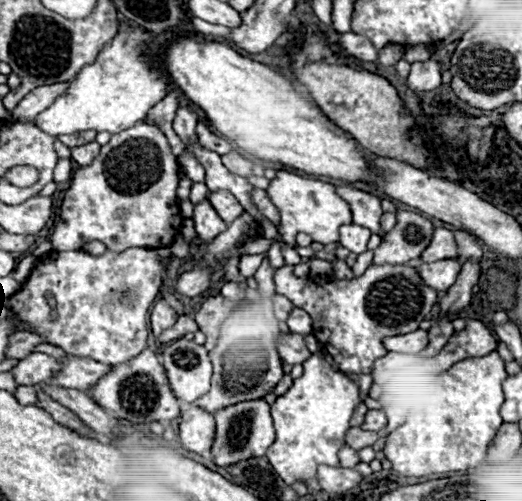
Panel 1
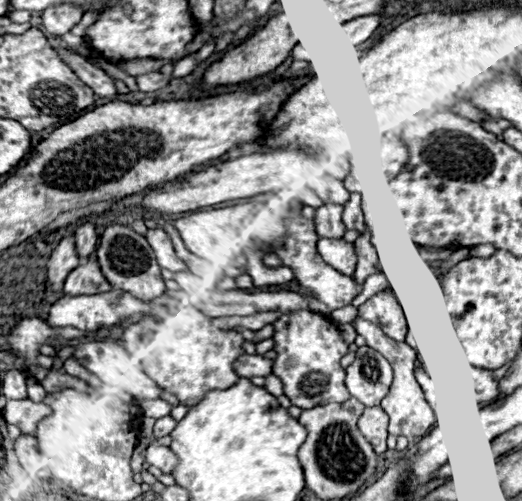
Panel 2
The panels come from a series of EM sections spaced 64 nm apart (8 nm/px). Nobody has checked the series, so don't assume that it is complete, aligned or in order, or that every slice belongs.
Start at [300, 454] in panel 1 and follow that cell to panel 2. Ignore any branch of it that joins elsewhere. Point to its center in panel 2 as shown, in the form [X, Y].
[235, 447]

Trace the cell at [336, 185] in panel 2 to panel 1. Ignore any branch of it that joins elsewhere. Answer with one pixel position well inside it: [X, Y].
[234, 163]

